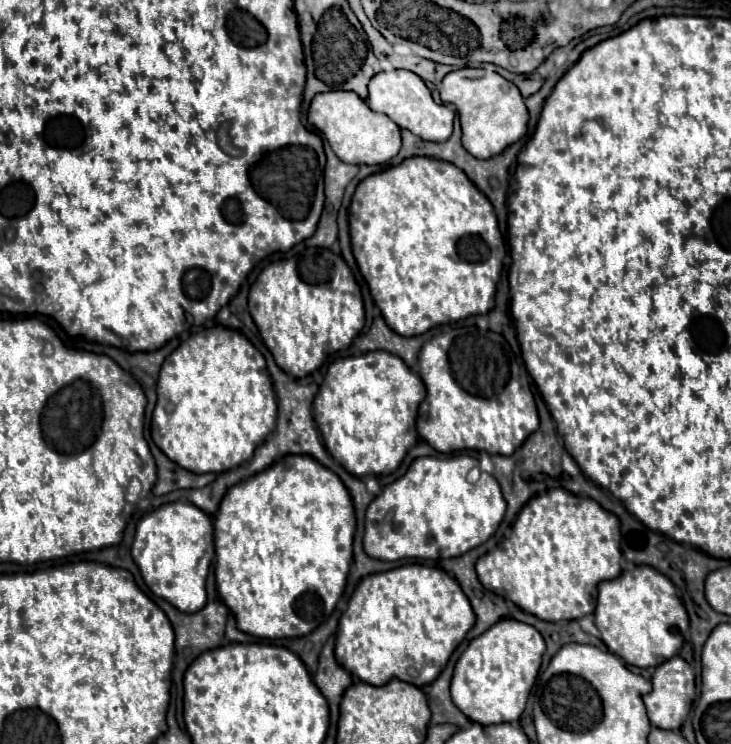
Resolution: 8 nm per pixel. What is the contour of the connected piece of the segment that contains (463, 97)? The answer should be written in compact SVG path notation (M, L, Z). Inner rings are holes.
M464 67L450 71L440 85L440 99L456 107L462 125L462 143L478 159L490 159L526 133L528 109L518 87L498 73Z

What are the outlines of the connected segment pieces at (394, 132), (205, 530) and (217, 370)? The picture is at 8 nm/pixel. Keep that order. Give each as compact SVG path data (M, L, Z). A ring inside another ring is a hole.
M354 91L318 93L308 111L308 123L320 129L344 163L384 165L400 151L400 127L384 113L372 111Z
M192 503L162 505L146 513L136 525L132 557L154 595L164 597L180 611L198 611L206 603L206 575L214 559L212 521Z
M212 327L190 335L162 363L158 403L152 415L154 443L180 467L192 473L222 473L248 461L276 423L276 395L262 353L236 329Z

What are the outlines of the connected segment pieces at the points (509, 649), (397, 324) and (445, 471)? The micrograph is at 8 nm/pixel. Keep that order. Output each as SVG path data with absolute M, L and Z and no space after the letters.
M510 617L500 619L482 635L472 639L456 661L450 687L454 705L476 723L492 725L518 721L526 707L530 689L538 680L544 649L546 643L536 627Z
M408 157L400 165L388 167L380 173L372 173L364 181L360 181L350 203L350 237L352 237L352 251L356 257L356 263L360 267L362 277L366 279L370 287L372 299L380 307L382 317L388 323L388 327L392 327L392 331L396 331L398 335L404 335L404 337L420 335L434 325L444 325L444 323L452 323L458 319L466 319L470 315L488 313L495 305L496 284L500 277L500 269L502 269L502 259L506 255L506 247L498 229L496 213L492 209L490 199L480 189L476 191L476 185L464 175L464 171L460 171L456 165L448 161L434 159L434 157Z
M470 455L447 457L418 457L408 467L406 475L386 485L378 497L370 503L366 511L366 535L364 551L374 559L396 561L396 559L448 559L458 557L476 545L484 543L498 529L506 503L500 493L500 485L490 473L482 473L476 483L466 479L468 471L478 465L478 459Z

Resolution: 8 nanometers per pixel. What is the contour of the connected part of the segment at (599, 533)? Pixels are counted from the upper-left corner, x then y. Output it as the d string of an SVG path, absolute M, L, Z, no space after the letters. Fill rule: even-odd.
M564 487L532 497L518 513L512 535L502 543L502 549L500 557L494 557L494 551L490 551L476 561L478 581L488 591L514 601L520 609L544 621L572 621L594 613L598 583L616 579L622 573L618 517L602 509L594 499L574 495Z

